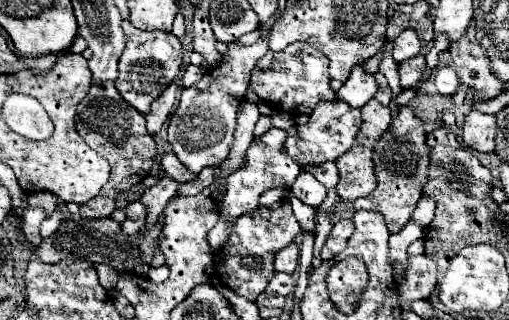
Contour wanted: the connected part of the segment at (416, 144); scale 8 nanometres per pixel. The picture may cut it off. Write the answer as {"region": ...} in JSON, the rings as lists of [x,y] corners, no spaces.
{"region":[[[400,107],[390,127],[374,145],[374,173],[378,187],[368,197],[354,201],[354,209],[370,209],[382,213],[386,217],[390,233],[398,233],[406,225],[406,221],[410,221],[416,203],[422,197],[422,187],[428,183],[428,167],[430,147],[426,143],[424,125],[412,113],[412,107]]]}

